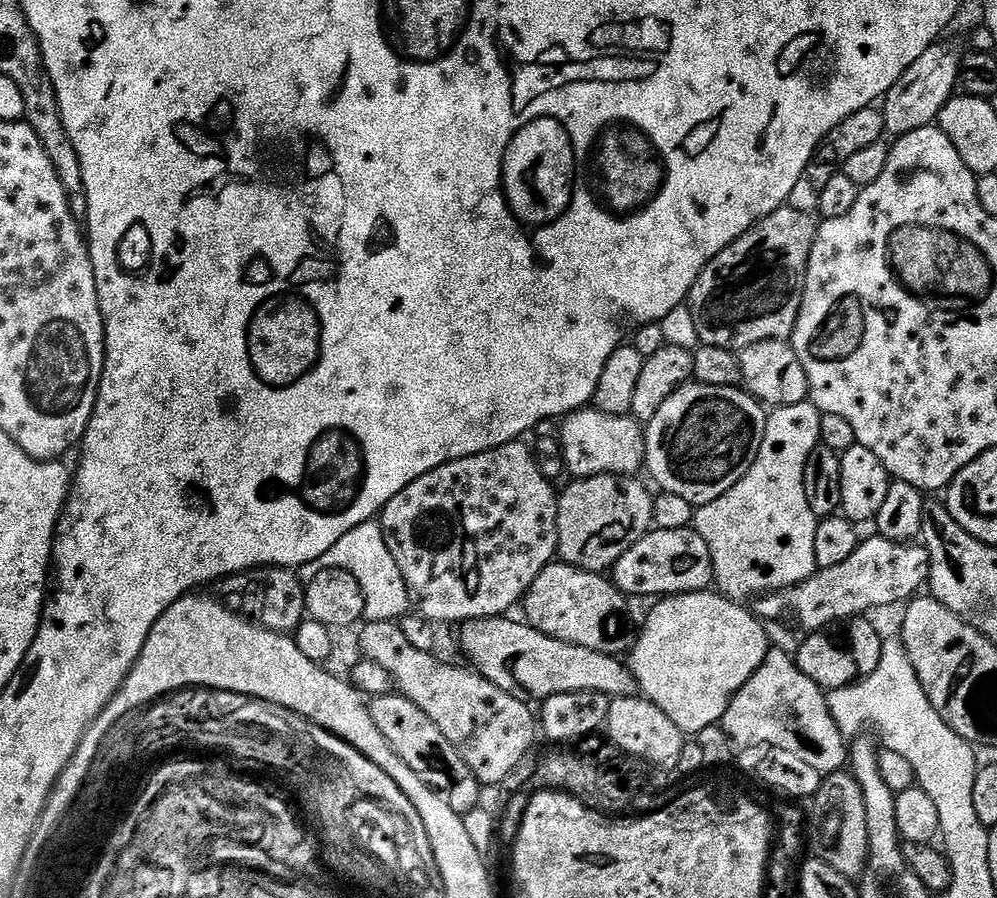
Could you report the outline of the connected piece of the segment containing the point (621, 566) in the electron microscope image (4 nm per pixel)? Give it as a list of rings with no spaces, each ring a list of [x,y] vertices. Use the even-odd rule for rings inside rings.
[[[695,527],[682,529],[656,528],[646,533],[610,570],[615,591],[629,598],[652,596],[663,598],[683,592],[703,592],[714,584],[710,546],[696,533]]]

